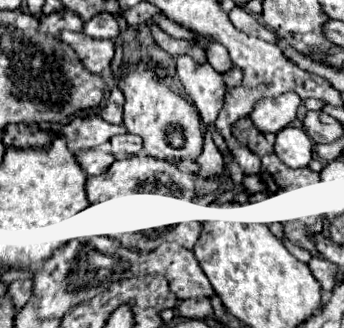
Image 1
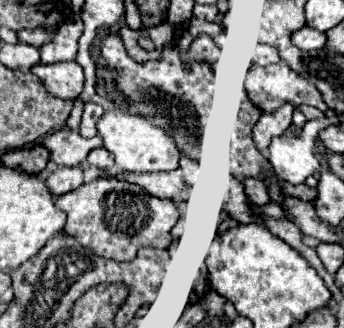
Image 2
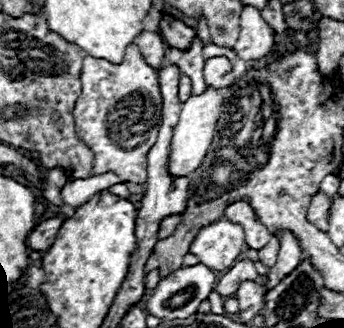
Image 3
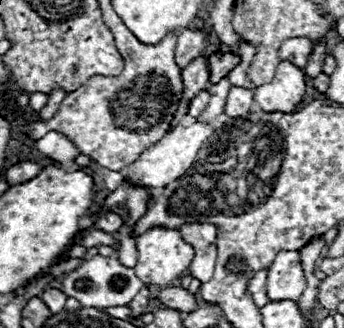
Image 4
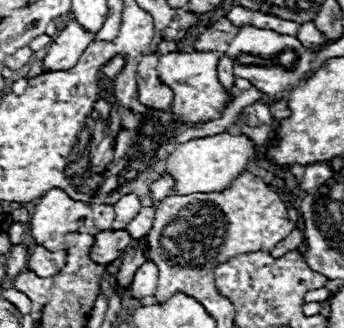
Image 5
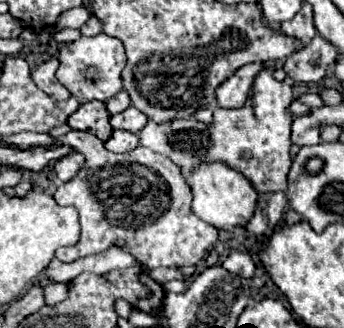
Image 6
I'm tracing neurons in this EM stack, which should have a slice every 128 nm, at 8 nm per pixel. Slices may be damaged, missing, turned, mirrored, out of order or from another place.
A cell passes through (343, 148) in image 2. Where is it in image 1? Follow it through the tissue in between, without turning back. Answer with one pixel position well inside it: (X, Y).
(324, 130)

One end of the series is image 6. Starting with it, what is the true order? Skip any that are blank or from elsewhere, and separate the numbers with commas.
6, 5, 4, 3, 2, 1

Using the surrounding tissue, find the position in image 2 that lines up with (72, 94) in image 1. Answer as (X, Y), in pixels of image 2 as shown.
(49, 117)

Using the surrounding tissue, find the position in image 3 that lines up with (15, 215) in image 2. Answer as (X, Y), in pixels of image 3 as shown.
(112, 13)

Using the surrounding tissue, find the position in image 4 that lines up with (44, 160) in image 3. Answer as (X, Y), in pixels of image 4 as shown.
(39, 108)

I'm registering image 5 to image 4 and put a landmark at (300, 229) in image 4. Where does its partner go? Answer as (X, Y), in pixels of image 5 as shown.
(59, 82)

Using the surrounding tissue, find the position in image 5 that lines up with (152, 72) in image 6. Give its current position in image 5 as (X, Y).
(93, 167)

